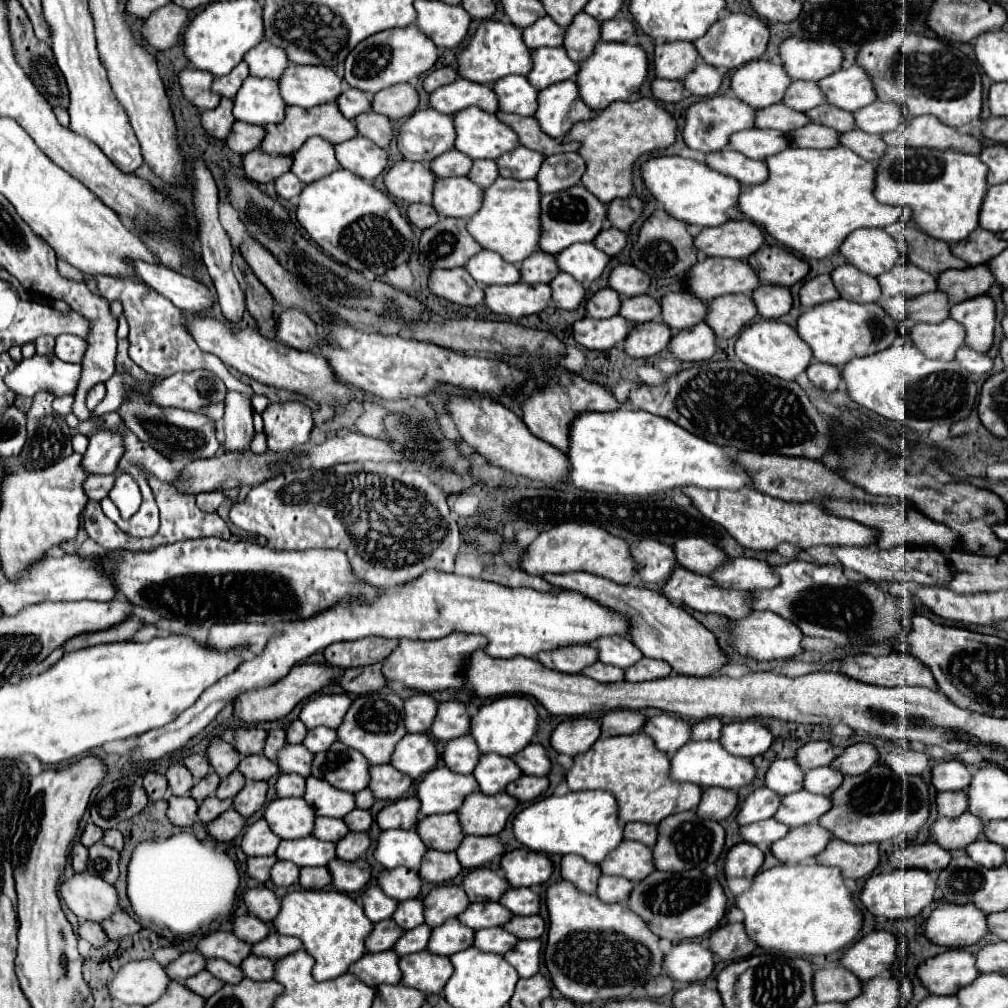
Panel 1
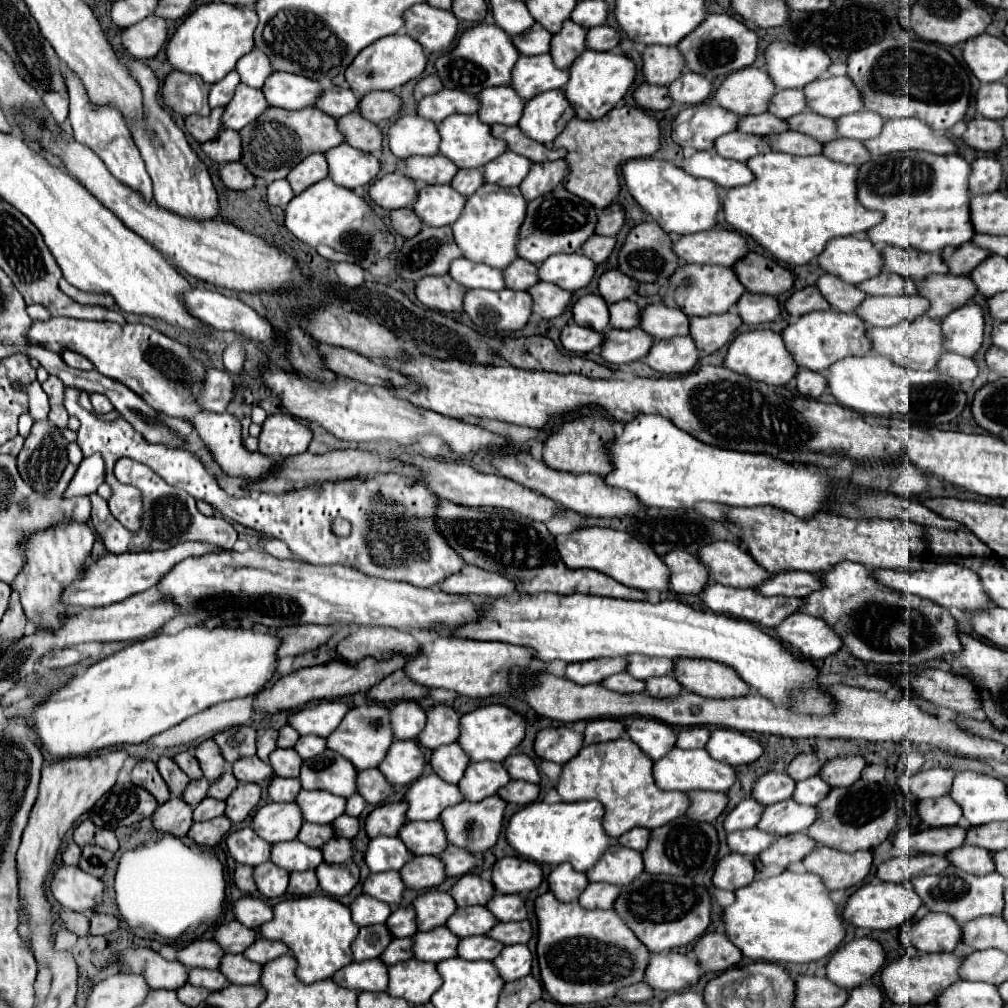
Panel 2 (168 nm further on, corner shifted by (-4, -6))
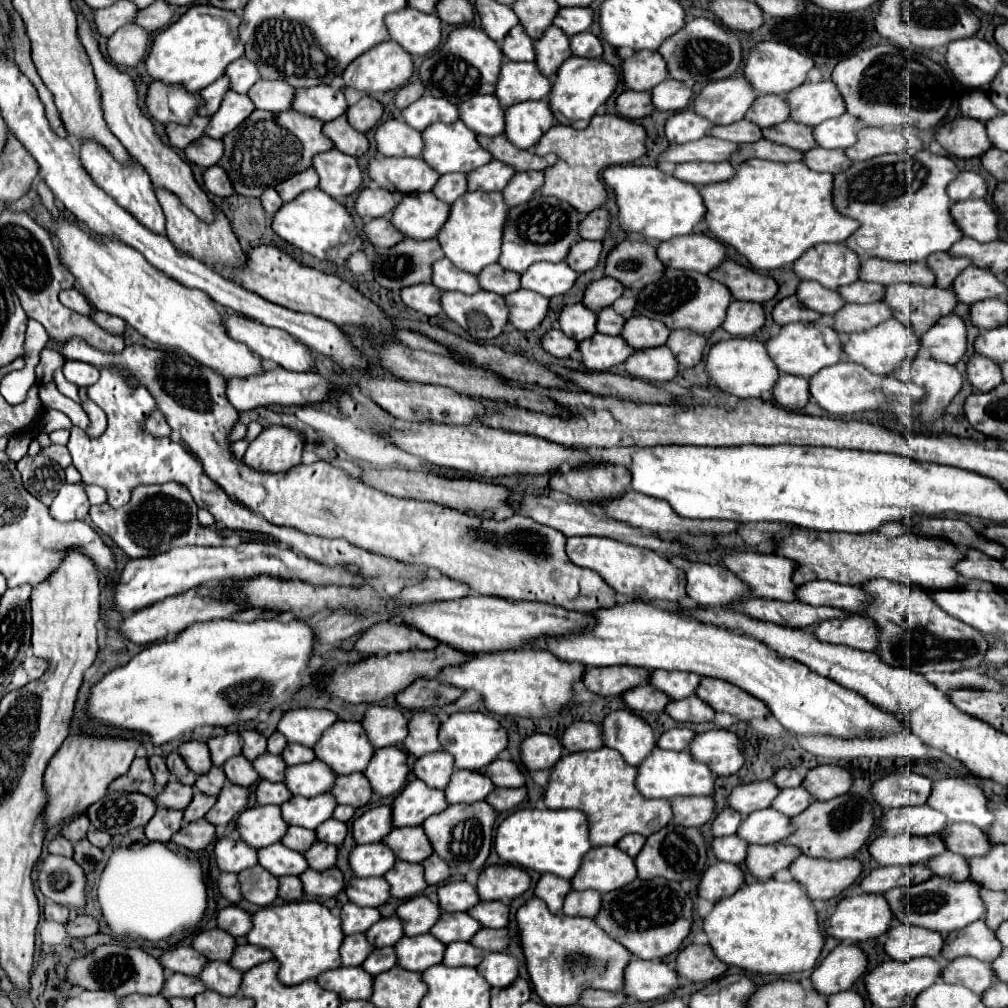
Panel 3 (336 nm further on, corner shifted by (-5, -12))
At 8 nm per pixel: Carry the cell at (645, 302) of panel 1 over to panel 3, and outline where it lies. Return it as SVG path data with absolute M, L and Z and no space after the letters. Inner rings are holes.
M608 307L608 309L604 309L604 311L598 313L598 323L596 323L596 327L598 327L600 333L620 335L620 331L624 329L624 323L626 323L626 319L624 319L622 315L618 315L612 307Z

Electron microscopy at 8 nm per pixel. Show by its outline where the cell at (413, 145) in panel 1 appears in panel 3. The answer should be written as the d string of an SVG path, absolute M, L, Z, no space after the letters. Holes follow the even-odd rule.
M388 119L376 129L376 147L386 157L420 157L424 151L422 133L400 119Z

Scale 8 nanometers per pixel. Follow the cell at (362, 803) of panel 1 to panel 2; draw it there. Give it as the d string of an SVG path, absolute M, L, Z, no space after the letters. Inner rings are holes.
M357 793L347 799L347 805L345 805L345 813L347 813L347 815L357 817L363 809L365 809L365 801L363 801L363 797L359 797Z

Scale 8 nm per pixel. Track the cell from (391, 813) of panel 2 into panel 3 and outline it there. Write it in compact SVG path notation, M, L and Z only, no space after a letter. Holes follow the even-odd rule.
M380 805L368 809L352 825L352 835L356 843L380 843L392 831L392 807Z

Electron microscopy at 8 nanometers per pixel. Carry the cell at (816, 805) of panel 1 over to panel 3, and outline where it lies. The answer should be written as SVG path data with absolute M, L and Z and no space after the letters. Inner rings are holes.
M768 807L744 819L738 835L748 843L780 843L792 833L792 817Z

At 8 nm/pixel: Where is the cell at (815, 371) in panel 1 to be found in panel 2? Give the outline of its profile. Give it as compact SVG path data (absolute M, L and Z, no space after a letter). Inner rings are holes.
M799 369L795 373L795 389L807 397L807 399L817 399L827 387L827 379L821 373L809 371L809 369Z

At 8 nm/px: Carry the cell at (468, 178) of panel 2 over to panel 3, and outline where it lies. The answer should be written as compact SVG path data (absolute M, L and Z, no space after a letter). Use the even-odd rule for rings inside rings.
M452 173L452 175L442 175L438 179L438 183L434 185L432 193L438 199L444 199L446 203L454 203L456 199L460 199L460 195L464 195L468 191L468 179L466 175L460 173Z

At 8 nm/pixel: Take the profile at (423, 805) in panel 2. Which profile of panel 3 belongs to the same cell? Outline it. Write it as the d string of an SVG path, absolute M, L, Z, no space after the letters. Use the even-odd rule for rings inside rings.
M410 781L402 793L392 803L392 823L394 827L422 825L424 819L436 815L448 807L444 791L428 787L424 781Z

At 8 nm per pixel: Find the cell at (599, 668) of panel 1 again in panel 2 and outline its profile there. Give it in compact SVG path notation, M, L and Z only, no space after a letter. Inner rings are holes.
M629 673L611 675L601 685L607 687L609 691L615 691L615 693L645 693L645 683L639 679L633 679Z

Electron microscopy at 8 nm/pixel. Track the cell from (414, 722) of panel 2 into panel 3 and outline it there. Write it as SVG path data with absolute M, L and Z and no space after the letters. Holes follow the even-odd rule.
M370 707L364 715L362 725L376 749L402 745L404 735L408 735L408 717L396 707Z

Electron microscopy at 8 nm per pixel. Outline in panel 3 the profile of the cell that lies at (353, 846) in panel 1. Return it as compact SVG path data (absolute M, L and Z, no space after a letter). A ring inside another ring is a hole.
M316 843L314 847L310 847L304 853L308 865L316 871L326 871L330 867L336 865L338 859L338 847L336 845L328 845L328 843Z

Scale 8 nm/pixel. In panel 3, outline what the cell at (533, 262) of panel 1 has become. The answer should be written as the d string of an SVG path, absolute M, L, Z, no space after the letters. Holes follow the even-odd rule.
M498 263L484 267L484 271L480 271L478 279L480 279L480 285L484 291L492 291L498 295L508 295L508 293L520 289L520 273L512 273L504 267L500 267Z

